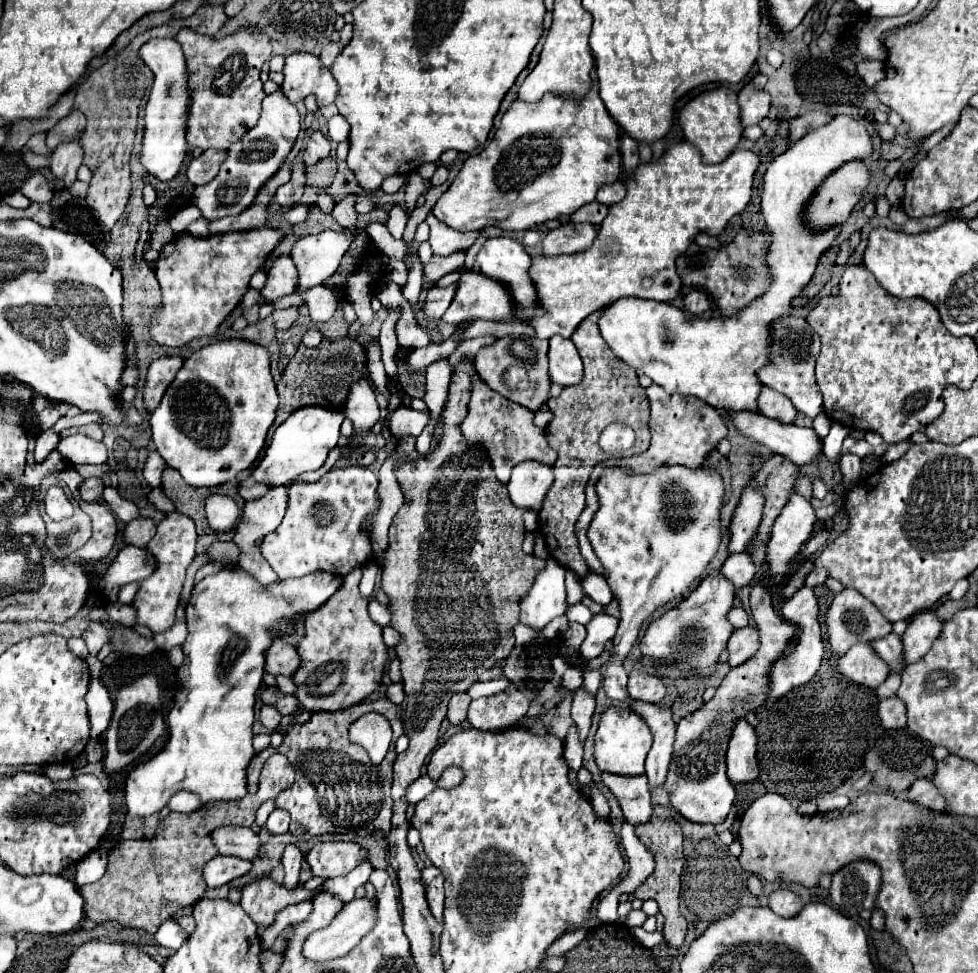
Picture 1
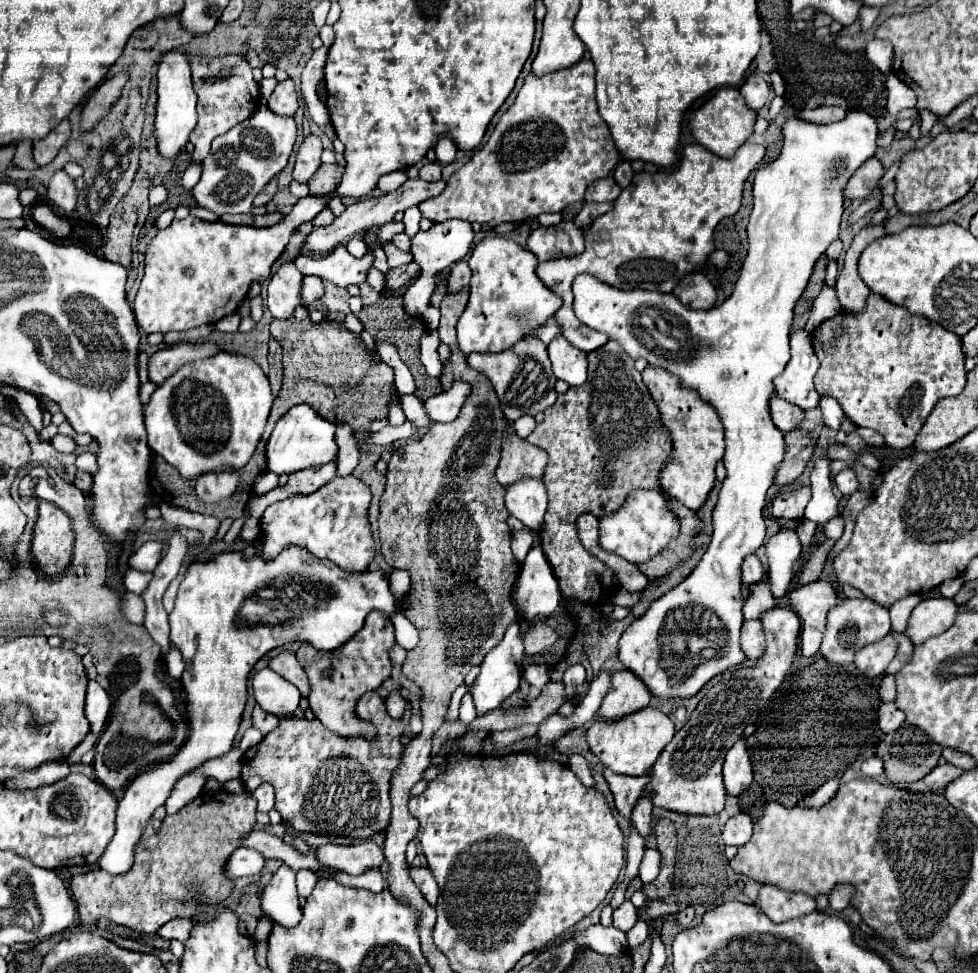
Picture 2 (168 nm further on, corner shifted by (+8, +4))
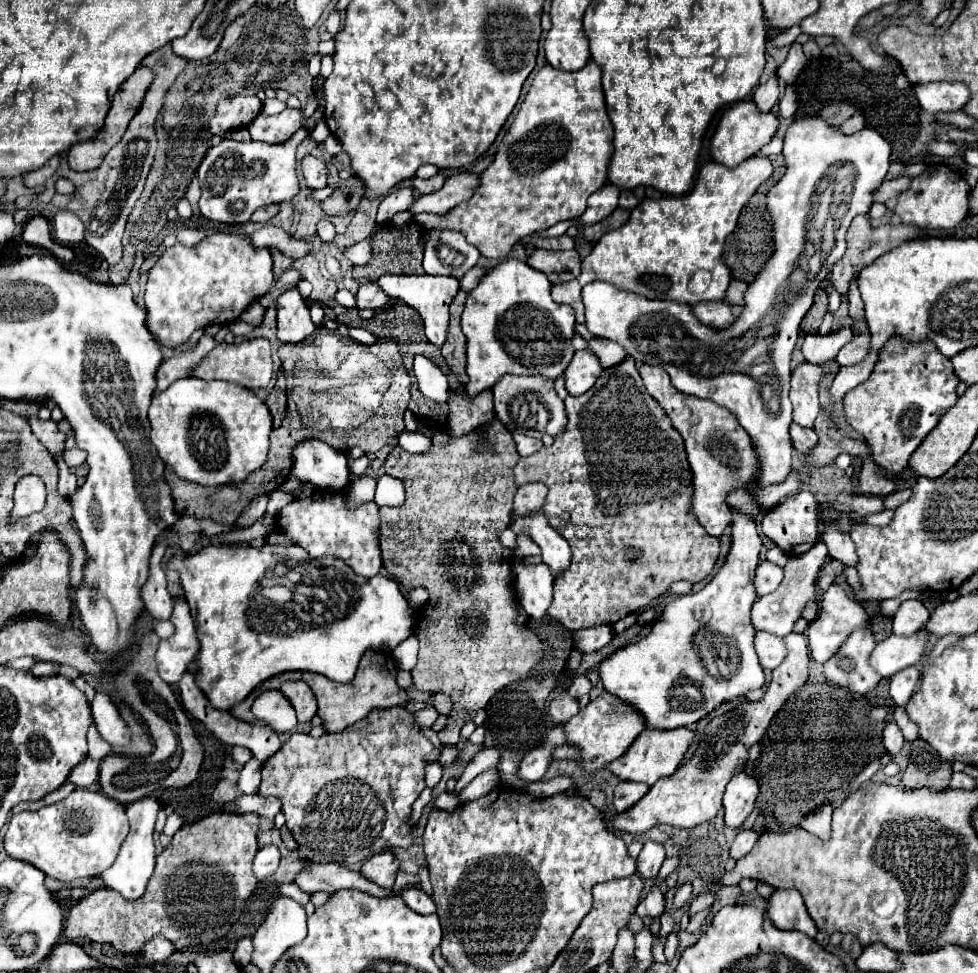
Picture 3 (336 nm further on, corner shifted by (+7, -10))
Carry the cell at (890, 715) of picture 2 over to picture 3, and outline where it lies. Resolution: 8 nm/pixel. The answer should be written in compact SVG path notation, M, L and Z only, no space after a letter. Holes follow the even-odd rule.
M889 723L885 727L885 731L883 731L883 745L885 745L887 753L889 755L897 755L901 751L901 747L903 747L903 741L905 739L903 739L901 729L895 723Z

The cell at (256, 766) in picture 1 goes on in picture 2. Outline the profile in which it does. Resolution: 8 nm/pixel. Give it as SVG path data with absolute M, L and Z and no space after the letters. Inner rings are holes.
M378 691L364 693L356 705L356 713L376 725L380 747L372 747L372 743L362 739L342 739L318 719L282 717L272 733L244 753L242 783L248 791L254 791L260 783L270 783L276 789L276 809L282 821L296 831L356 839L370 839L384 831L390 819L390 777L404 749L398 741L404 725L386 713L384 699Z

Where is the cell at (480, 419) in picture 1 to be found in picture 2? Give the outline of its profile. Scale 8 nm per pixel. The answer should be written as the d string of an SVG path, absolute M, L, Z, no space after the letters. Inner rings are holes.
M508 421L506 431L502 435L502 455L496 469L496 479L500 485L510 485L518 477L542 477L548 463L548 455L528 443L526 439L518 437L514 425Z

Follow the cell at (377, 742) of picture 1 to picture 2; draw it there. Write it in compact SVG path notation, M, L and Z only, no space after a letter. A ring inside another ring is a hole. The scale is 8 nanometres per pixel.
M372 611L364 627L342 647L334 651L318 651L310 643L300 643L296 653L300 665L304 667L310 681L308 705L312 713L322 721L324 727L342 737L364 737L366 741L376 741L376 727L356 715L356 701L366 693L380 687L380 683L390 677L390 657L388 651L394 645L394 625L382 611ZM342 655L342 657L338 657Z

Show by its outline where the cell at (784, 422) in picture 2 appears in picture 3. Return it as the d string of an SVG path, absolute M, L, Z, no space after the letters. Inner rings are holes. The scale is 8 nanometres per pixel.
M793 423L791 425L791 441L793 441L793 447L799 451L799 453L803 453L803 455L807 455L813 447L815 447L815 443L819 441L817 439L817 433L813 431L813 429L805 429L805 427L799 427L797 423Z

